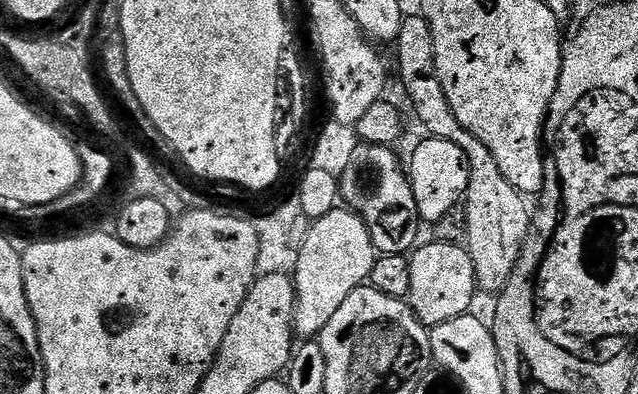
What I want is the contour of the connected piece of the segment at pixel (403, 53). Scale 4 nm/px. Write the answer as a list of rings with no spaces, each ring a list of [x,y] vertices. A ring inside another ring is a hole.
[[[420,16],[402,17],[395,49],[401,86],[413,105],[414,116],[425,129],[424,133],[430,138],[451,140],[451,144],[459,144],[459,148],[463,148],[463,156],[469,165],[469,187],[463,199],[465,234],[469,237],[467,249],[475,264],[478,287],[482,291],[499,292],[507,284],[521,255],[521,246],[529,235],[531,210],[525,207],[523,195],[507,184],[507,176],[499,172],[499,164],[495,164],[495,156],[487,152],[487,144],[483,144],[483,140],[475,140],[475,136],[459,124],[451,104],[447,104],[447,96],[435,68],[435,44],[431,40],[427,20]]]

